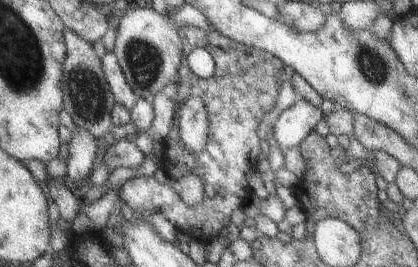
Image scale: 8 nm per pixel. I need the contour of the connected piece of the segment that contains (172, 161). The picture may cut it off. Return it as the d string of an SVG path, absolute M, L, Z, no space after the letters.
M177 26L182 58L200 47L209 52L214 61L214 72L208 78L197 77L187 69L185 62L176 71L177 94L175 105L181 106L187 98L201 98L207 114L207 142L201 152L189 152L181 140L174 124L164 141L164 155L169 168L168 177L177 181L183 174L197 174L203 182L204 201L196 207L182 203L177 192L167 185L158 186L152 177L142 175L127 180L119 187L118 198L134 215L157 212L169 220L180 232L204 245L219 241L218 235L233 210L242 208L251 199L245 174L262 166L257 159L264 148L257 138L256 130L263 115L269 114L275 105L282 84L284 65L267 52L234 42L209 30L189 26Z

